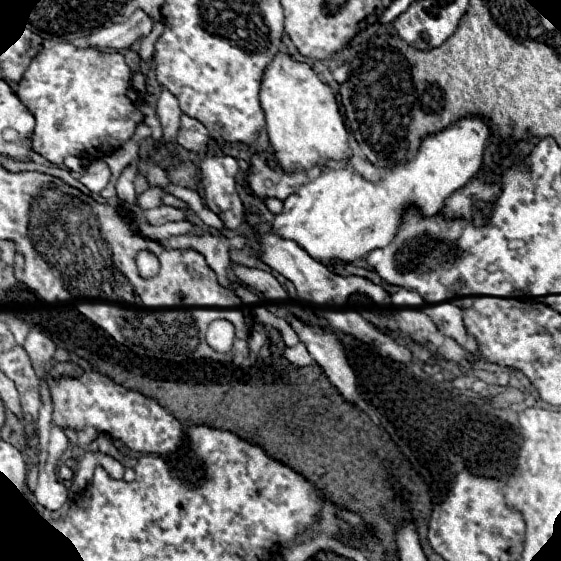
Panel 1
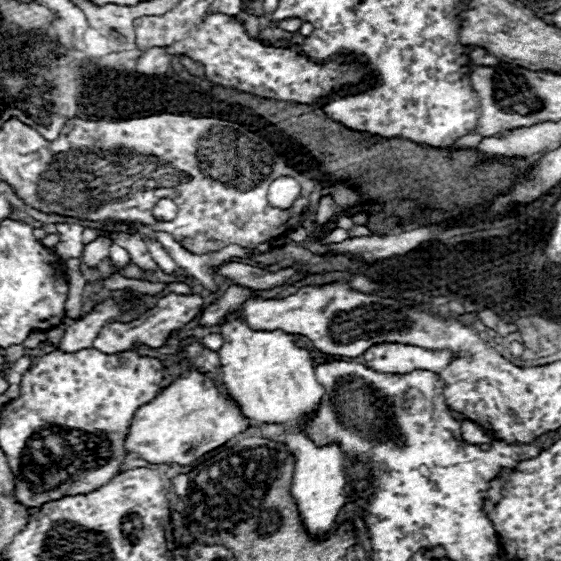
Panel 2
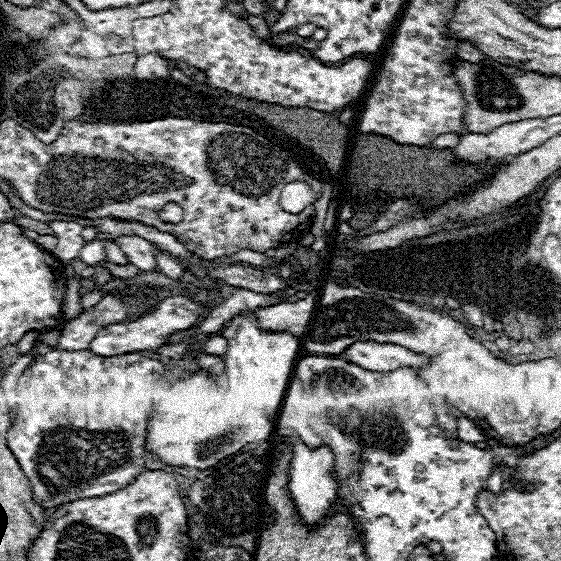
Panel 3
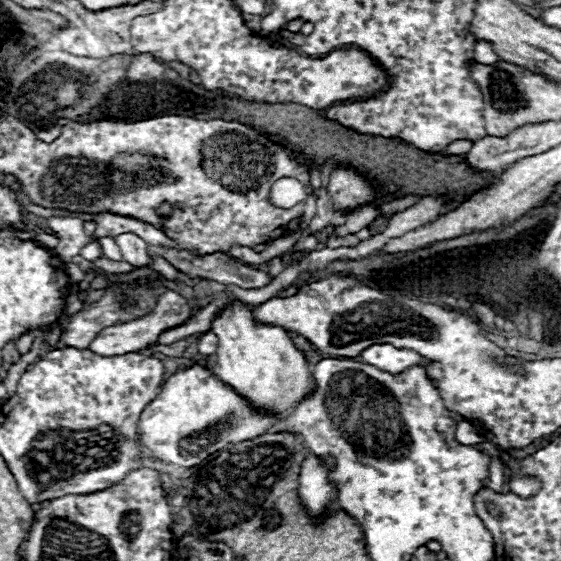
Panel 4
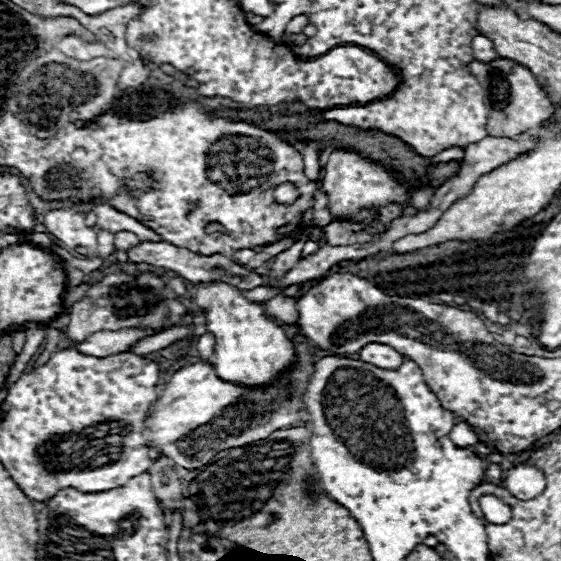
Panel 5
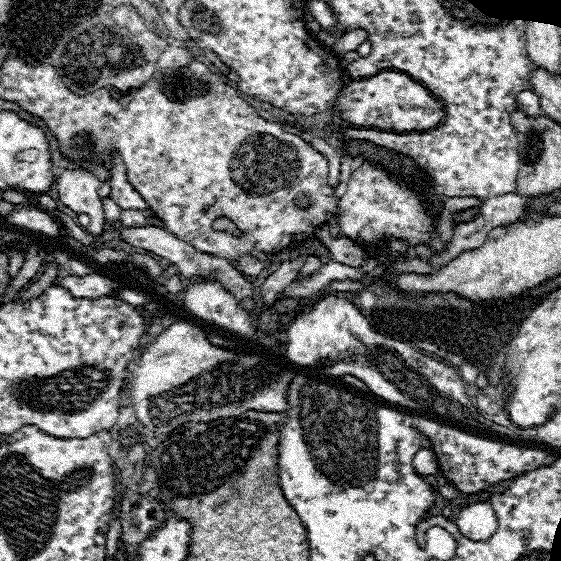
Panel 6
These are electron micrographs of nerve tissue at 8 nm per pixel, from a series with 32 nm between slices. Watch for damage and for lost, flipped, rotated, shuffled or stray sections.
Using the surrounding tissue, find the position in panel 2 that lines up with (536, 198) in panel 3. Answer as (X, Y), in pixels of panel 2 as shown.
(552, 201)

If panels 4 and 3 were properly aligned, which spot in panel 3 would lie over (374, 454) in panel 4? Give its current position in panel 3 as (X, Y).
(370, 451)

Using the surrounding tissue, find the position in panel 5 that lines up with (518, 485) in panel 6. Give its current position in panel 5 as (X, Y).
(556, 439)

